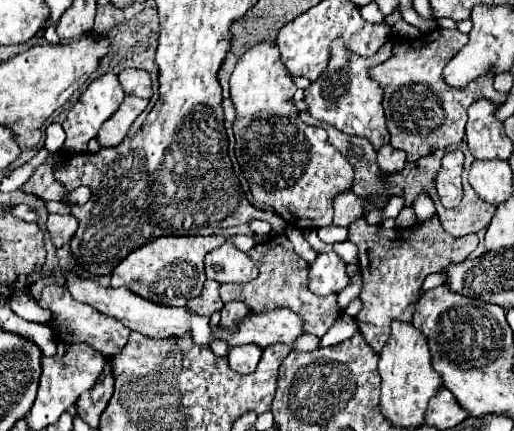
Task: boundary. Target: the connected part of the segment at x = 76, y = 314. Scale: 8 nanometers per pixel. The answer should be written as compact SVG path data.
M50 284L42 290L40 294L40 300L38 304L46 310L52 312L52 322L50 322L50 328L52 328L52 334L58 342L62 344L80 344L80 342L86 342L90 346L94 346L98 352L106 354L106 356L116 356L128 342L128 334L130 334L130 328L126 328L122 322L118 322L116 318L110 318L110 316L104 316L100 314L98 310L94 310L92 306L88 304L80 304L76 302L70 292L60 286L60 284Z

